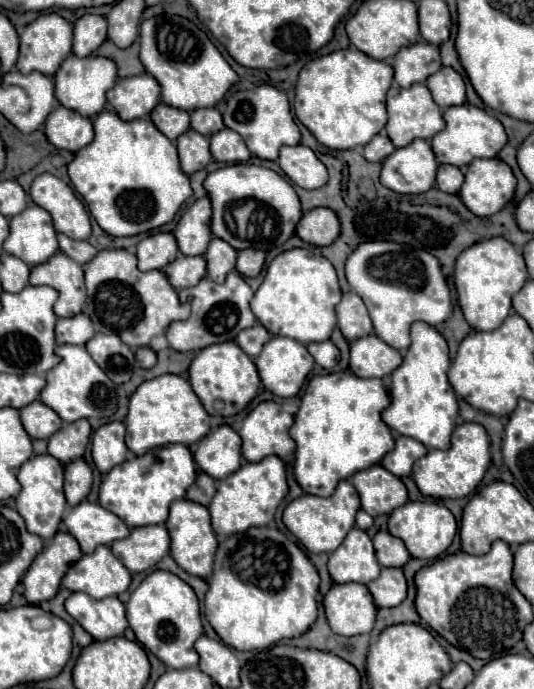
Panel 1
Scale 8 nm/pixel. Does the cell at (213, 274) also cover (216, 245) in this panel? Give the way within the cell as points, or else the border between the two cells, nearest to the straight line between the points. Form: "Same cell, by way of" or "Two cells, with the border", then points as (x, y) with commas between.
Same cell, by way of (218, 260)

